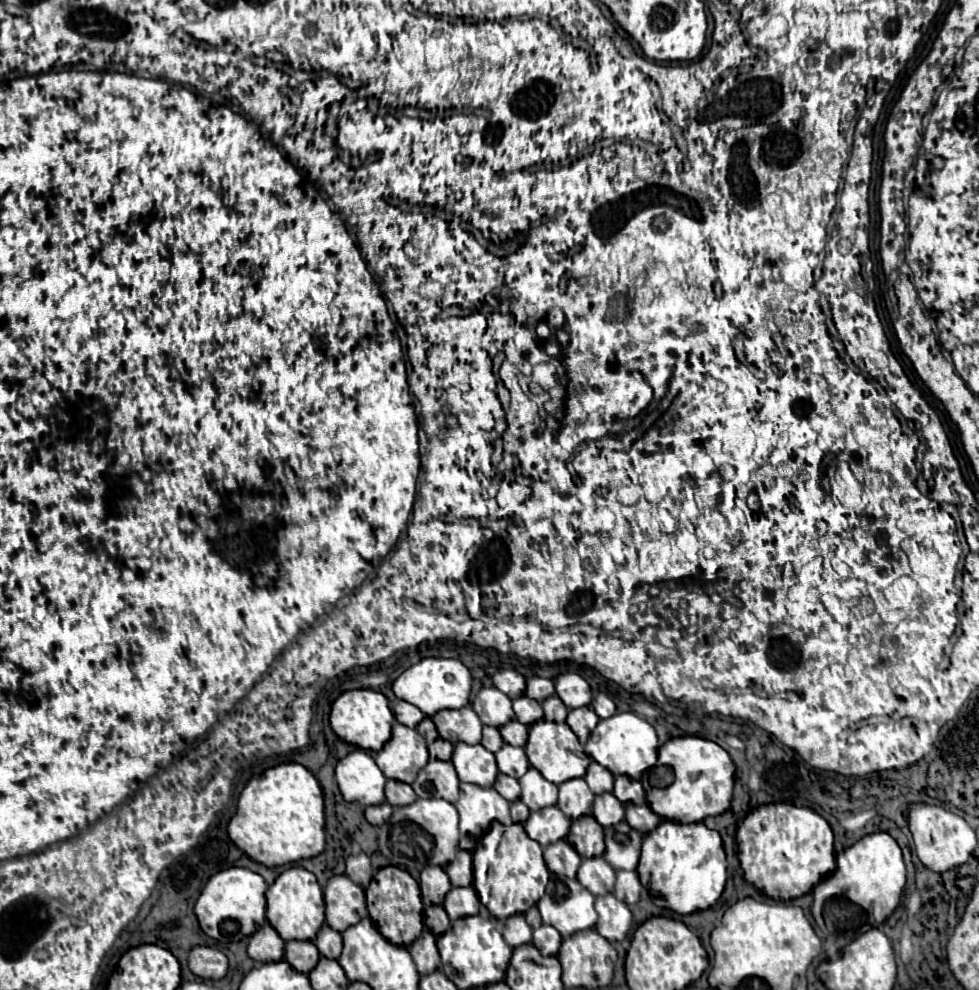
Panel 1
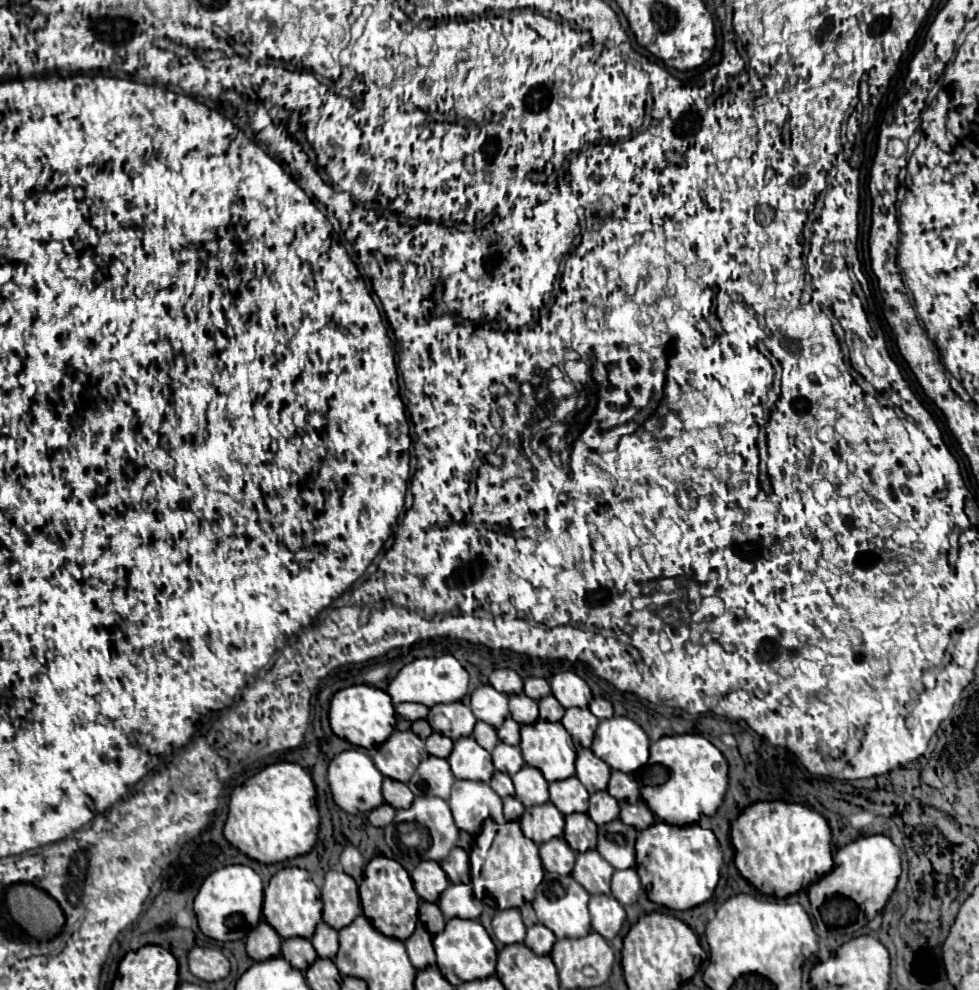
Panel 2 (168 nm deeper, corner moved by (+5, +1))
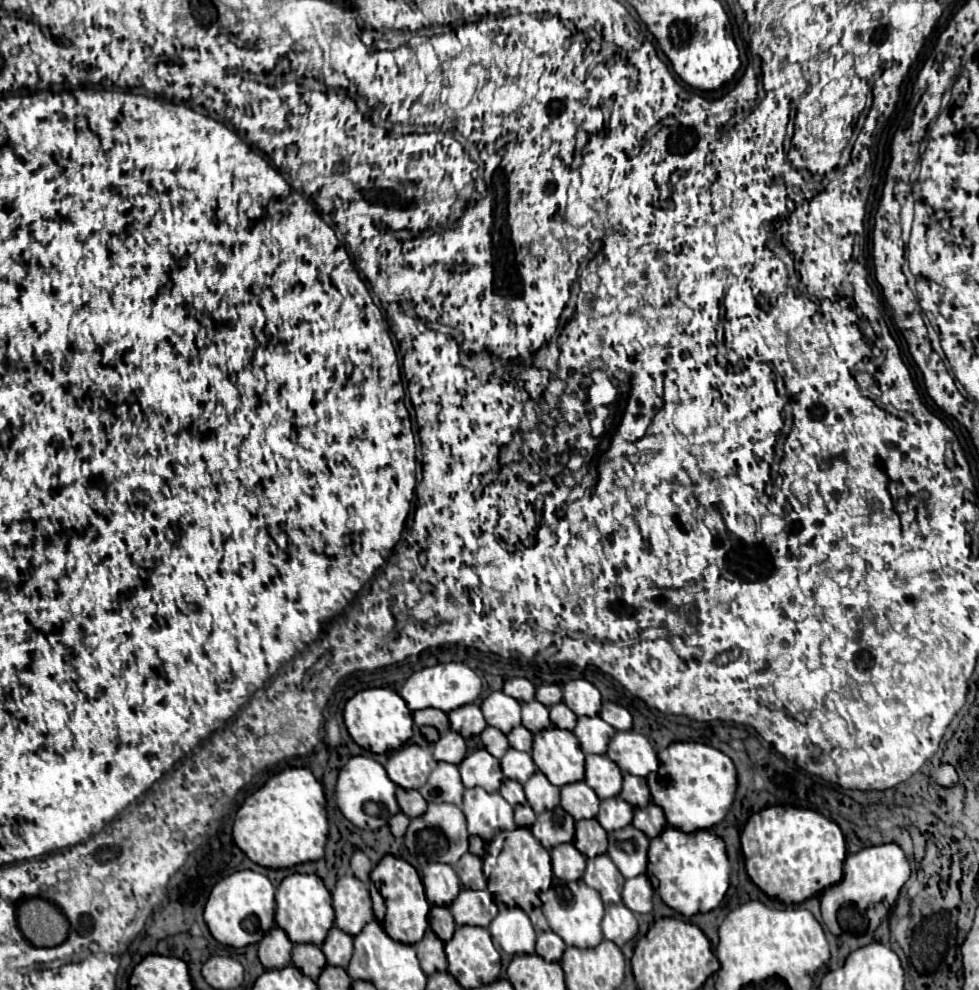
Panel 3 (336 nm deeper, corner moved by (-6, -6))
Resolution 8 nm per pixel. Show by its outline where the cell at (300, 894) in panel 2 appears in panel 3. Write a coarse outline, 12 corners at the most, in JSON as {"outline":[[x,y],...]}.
{"outline":[[315,874],[287,876],[275,922],[291,942],[321,946],[331,894]]}

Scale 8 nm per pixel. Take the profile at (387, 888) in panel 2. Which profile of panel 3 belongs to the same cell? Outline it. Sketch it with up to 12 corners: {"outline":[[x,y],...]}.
{"outline":[[387,854],[371,872],[377,922],[413,946],[431,906],[411,864]]}

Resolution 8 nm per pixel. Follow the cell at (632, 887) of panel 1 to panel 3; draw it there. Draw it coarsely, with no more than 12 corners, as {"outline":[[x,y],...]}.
{"outline":[[645,874],[629,878],[623,902],[633,912],[651,912],[653,886]]}

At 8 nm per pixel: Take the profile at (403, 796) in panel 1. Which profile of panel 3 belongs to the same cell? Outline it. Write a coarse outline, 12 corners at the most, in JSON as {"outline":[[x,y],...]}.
{"outline":[[397,788],[401,812],[417,818],[427,802],[417,790]]}

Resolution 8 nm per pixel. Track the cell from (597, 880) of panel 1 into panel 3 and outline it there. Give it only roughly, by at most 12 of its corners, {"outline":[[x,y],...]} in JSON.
{"outline":[[607,854],[587,860],[583,882],[619,904],[625,878]]}

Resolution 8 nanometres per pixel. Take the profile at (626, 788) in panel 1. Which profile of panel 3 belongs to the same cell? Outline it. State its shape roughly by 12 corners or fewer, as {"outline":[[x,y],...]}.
{"outline":[[623,774],[619,796],[635,808],[651,802],[645,778]]}

